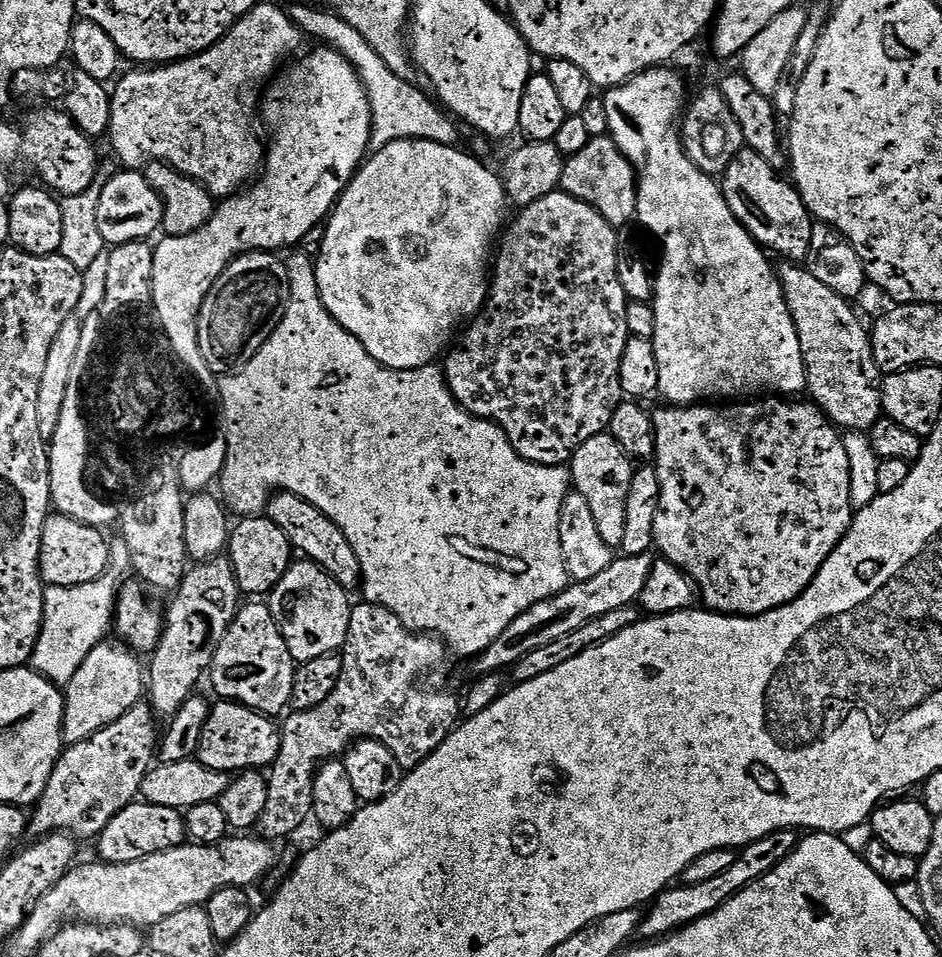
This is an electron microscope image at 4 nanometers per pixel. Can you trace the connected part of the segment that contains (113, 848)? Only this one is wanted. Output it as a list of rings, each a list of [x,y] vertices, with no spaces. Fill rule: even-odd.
[[[133,802],[114,814],[98,837],[99,859],[105,864],[129,864],[147,856],[178,848],[188,836],[186,816],[181,809],[170,806],[154,806],[143,802]]]

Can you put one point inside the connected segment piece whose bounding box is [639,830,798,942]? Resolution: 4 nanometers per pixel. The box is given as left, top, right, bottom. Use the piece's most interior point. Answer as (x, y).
(675, 908)

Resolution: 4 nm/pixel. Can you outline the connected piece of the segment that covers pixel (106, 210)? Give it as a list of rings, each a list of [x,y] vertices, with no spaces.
[[[120,170],[120,173],[112,174],[106,182],[98,201],[98,227],[105,245],[122,246],[126,242],[148,240],[155,232],[161,231],[164,222],[164,197],[160,195],[155,183],[151,179],[147,180],[144,174],[140,170]]]

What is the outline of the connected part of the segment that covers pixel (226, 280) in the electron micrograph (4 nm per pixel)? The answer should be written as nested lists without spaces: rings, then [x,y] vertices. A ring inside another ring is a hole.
[[[246,252],[237,256],[214,282],[198,314],[198,346],[208,371],[217,377],[244,367],[274,334],[290,302],[290,274],[287,263],[270,252]]]

